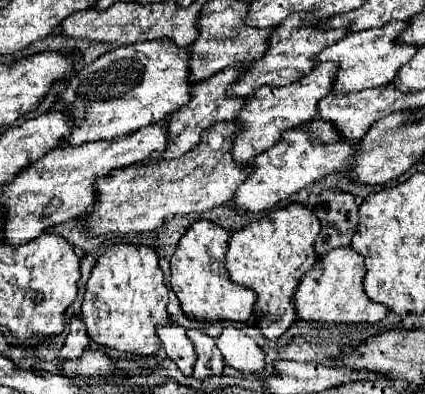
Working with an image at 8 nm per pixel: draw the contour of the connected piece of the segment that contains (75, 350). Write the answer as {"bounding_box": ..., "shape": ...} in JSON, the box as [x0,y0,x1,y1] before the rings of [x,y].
{"bounding_box":[59,317,89,359],"shape":[[[71,317],[69,333],[59,351],[59,359],[79,359],[83,355],[83,351],[87,349],[87,345],[89,345],[89,337],[83,331],[81,317]]]}

